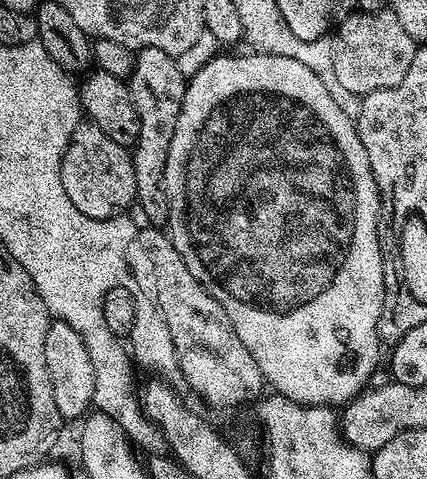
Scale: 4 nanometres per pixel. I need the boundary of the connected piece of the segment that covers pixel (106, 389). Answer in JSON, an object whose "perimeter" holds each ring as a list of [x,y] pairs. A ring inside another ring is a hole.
{"perimeter":[[[105,311],[98,313],[98,327],[86,327],[80,331],[83,341],[90,352],[95,375],[93,406],[101,413],[108,414],[114,419],[132,443],[146,450],[147,454],[160,455],[167,448],[167,441],[161,431],[143,411],[143,404],[138,396],[138,389],[134,387],[134,363],[123,340],[110,329],[106,329]]]}

